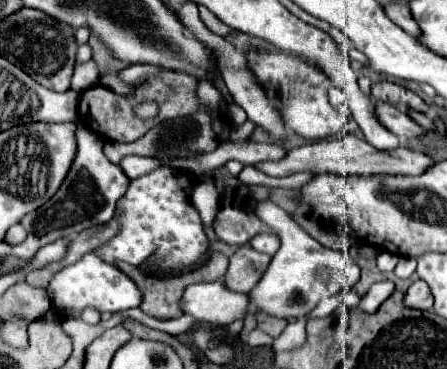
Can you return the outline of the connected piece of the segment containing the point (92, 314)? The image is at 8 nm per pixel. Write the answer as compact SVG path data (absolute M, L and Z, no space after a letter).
M87 307L85 311L83 311L83 319L87 321L87 323L99 323L99 319L108 320L112 316L111 313L104 312L99 313L95 307Z

